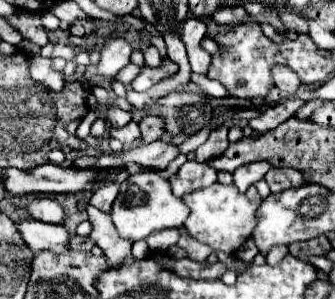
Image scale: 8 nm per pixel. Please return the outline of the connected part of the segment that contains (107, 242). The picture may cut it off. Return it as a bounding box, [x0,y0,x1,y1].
[87,206,132,268]

